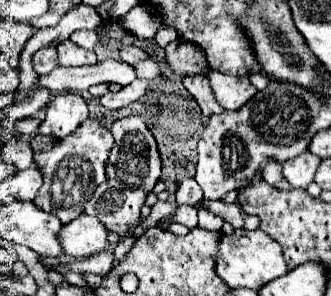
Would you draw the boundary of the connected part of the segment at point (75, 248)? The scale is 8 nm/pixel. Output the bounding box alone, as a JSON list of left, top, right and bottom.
[59,213,109,257]

